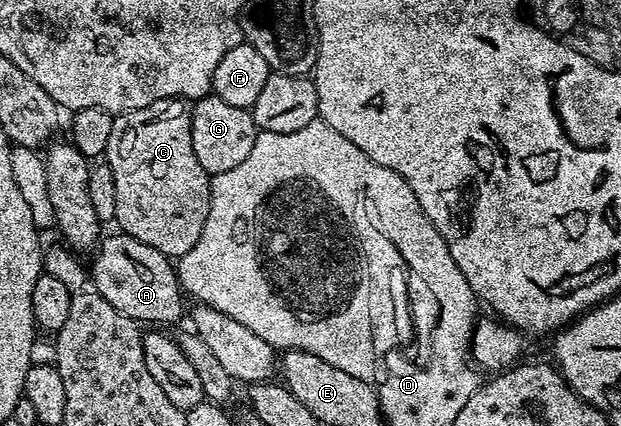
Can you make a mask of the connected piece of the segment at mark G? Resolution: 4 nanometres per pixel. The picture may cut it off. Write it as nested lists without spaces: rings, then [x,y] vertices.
[[[209,94],[195,101],[191,110],[190,142],[202,170],[206,170],[209,177],[226,174],[226,170],[239,166],[250,155],[258,129],[249,109],[230,106],[222,102],[222,98]]]

